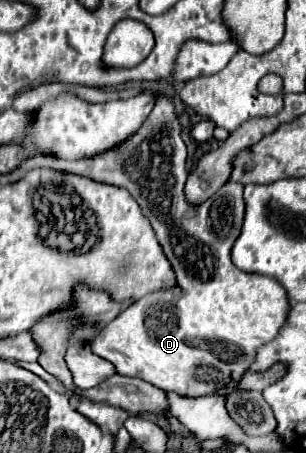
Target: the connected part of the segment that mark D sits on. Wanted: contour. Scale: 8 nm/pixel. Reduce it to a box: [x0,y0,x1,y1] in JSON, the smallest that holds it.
[21,93,289,435]

